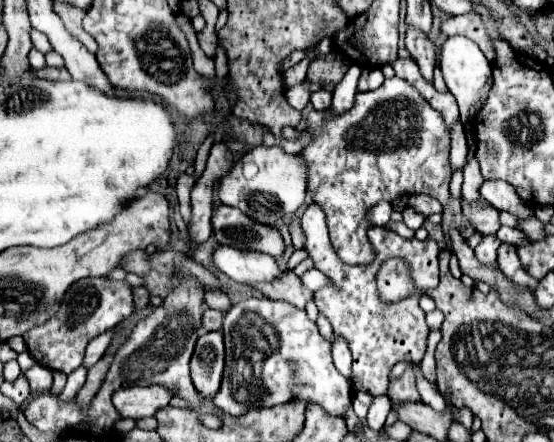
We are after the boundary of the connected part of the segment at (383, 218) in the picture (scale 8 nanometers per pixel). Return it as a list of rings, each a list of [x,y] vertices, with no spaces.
[[[379,202],[375,204],[369,212],[367,218],[371,218],[373,226],[387,226],[389,224],[389,216],[391,216],[391,204],[389,202]]]

